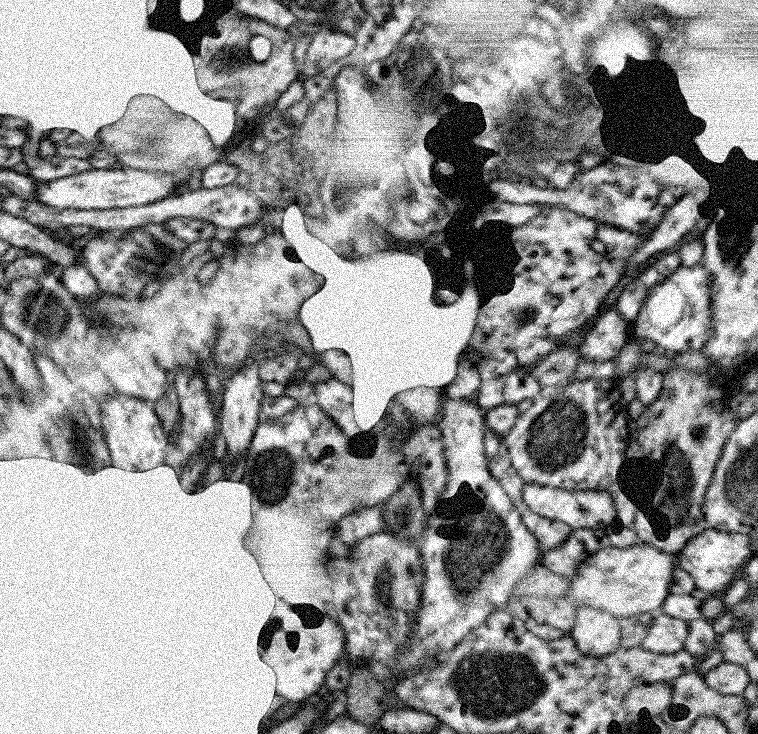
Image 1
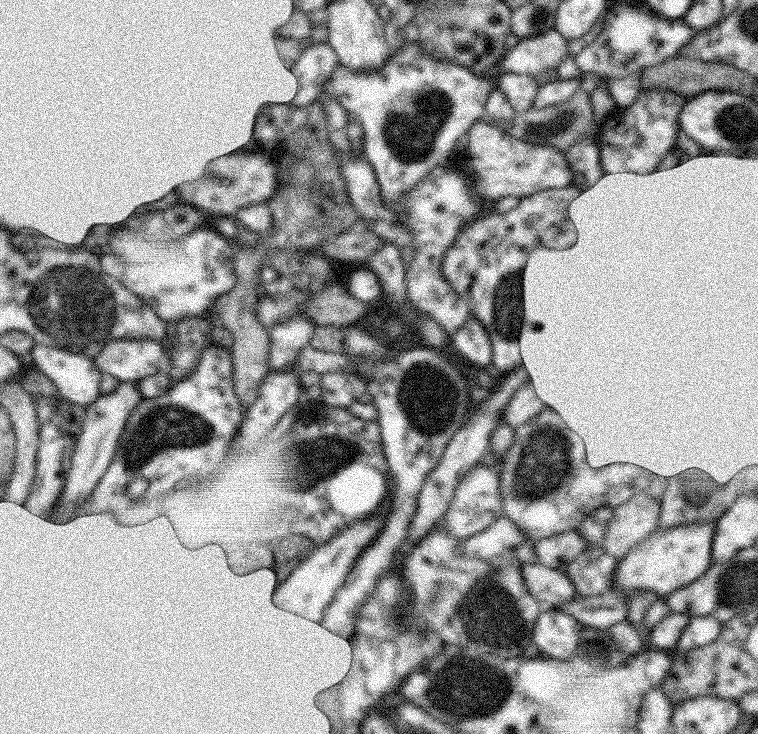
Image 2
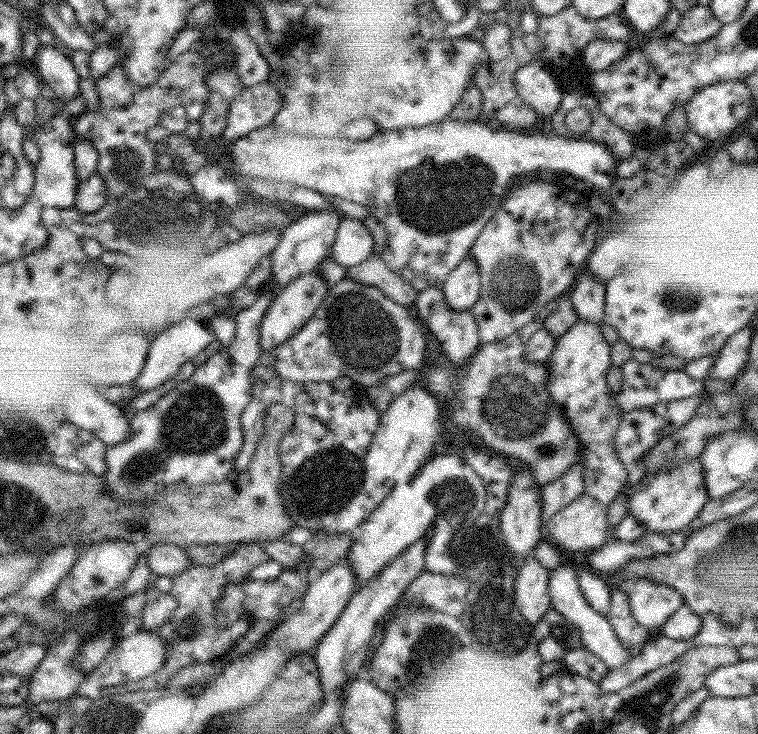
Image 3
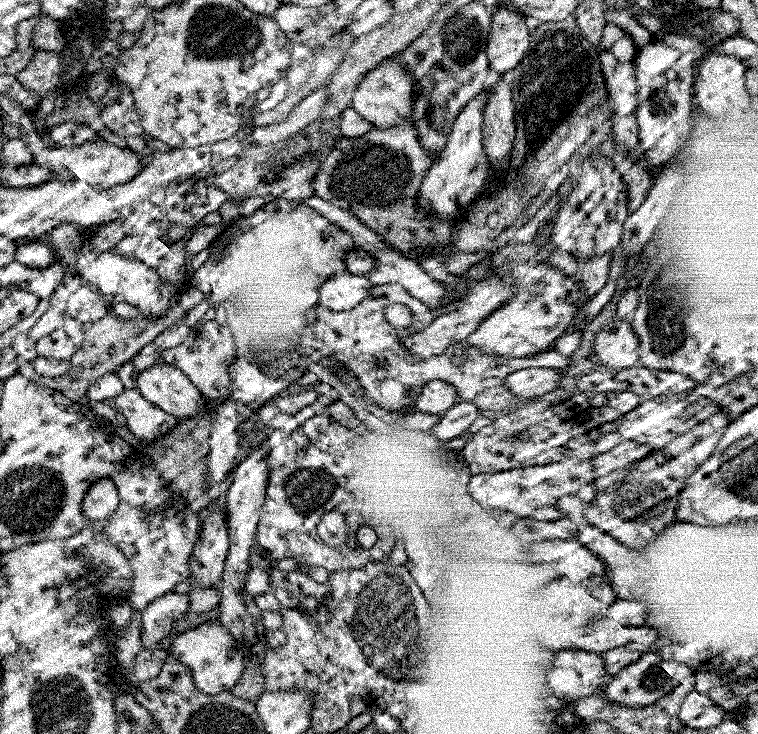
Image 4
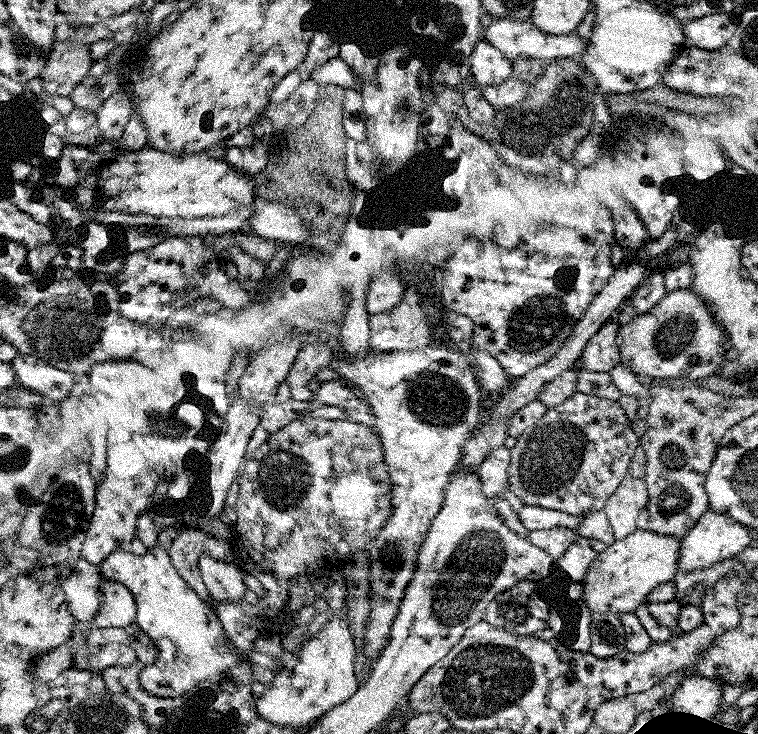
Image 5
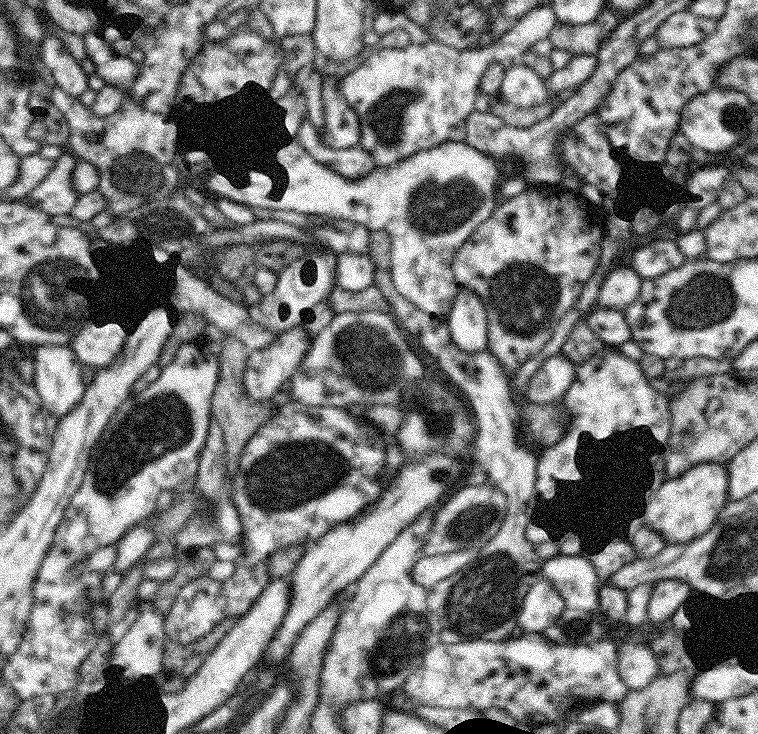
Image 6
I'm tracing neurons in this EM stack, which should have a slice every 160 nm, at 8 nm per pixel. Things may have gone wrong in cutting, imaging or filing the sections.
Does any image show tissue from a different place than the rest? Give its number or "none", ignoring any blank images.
none

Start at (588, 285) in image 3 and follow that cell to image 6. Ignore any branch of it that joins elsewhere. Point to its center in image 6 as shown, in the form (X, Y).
(610, 325)

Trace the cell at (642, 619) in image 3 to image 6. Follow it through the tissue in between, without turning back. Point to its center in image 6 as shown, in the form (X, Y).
(666, 597)

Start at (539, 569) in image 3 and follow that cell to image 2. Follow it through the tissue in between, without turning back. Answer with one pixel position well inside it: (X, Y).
(558, 636)

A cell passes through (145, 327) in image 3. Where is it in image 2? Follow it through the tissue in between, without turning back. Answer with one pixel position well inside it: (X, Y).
(188, 277)

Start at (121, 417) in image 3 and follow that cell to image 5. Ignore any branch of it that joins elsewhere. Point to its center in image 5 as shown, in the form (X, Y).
(37, 375)

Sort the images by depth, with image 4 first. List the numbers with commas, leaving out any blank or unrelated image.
4, 1, 5, 2, 6, 3

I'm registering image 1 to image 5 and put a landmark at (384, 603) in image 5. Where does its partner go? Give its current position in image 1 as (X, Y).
(387, 572)

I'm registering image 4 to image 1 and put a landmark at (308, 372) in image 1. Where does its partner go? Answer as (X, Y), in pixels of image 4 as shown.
(328, 395)

